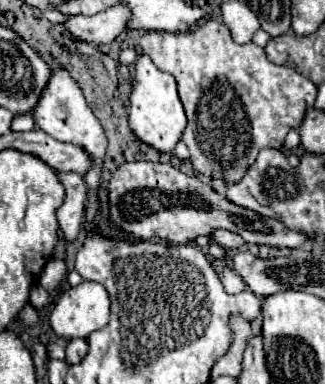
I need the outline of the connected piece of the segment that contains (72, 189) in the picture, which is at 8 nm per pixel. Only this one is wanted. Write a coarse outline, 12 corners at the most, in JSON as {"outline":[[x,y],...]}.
{"outline":[[62,173],[66,199],[56,211],[64,239],[74,241],[86,213],[88,187]]}

